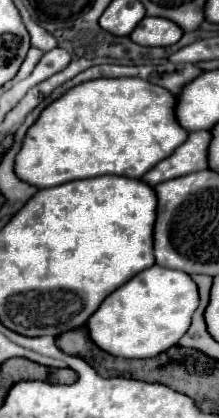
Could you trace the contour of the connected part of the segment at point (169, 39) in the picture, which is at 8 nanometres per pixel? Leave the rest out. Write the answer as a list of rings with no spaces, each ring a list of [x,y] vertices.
[[[144,17],[130,35],[134,43],[146,47],[174,45],[180,41],[180,37],[182,37],[182,29],[174,21],[164,17]]]

